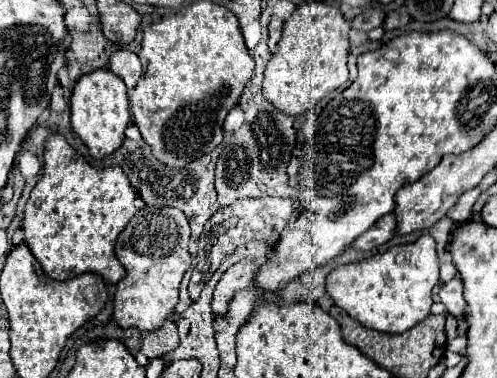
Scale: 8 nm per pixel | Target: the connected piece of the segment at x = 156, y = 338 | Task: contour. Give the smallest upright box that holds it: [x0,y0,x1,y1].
[140,320,178,358]

